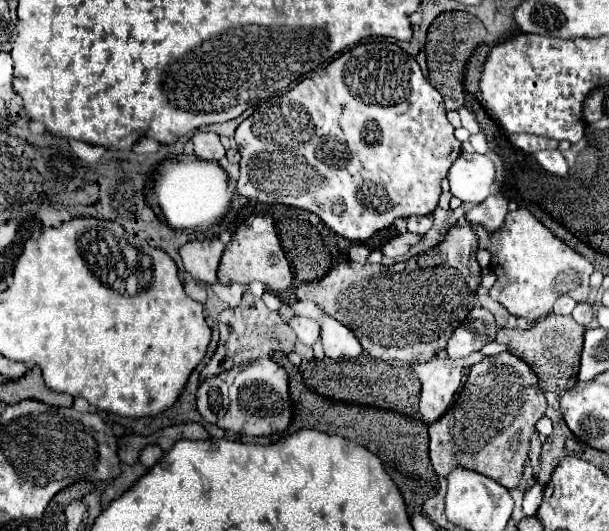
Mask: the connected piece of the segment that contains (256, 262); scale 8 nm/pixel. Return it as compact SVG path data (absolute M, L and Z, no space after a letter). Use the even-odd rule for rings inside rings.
M252 215L248 217L238 233L232 237L232 243L226 247L220 267L218 267L218 281L222 285L230 283L254 283L260 281L268 285L272 291L286 291L292 285L292 271L290 263L284 257L284 251L280 247L274 221L270 215Z

